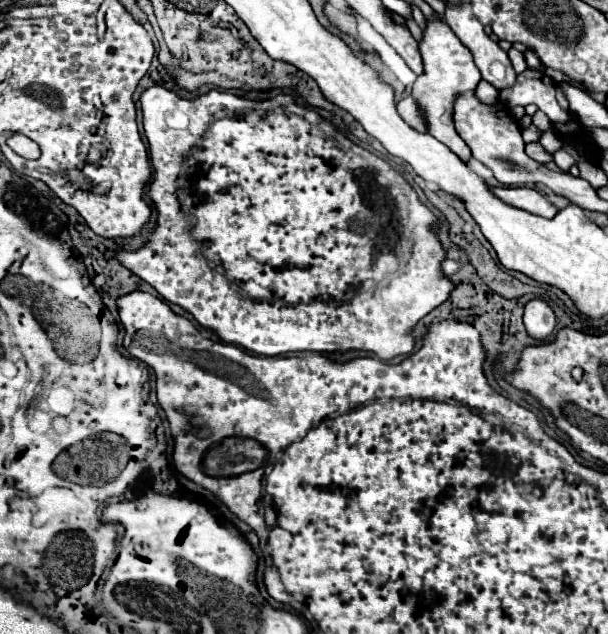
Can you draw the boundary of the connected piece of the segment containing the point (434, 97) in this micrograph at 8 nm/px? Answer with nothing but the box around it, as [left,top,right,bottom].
[411,19,481,163]

